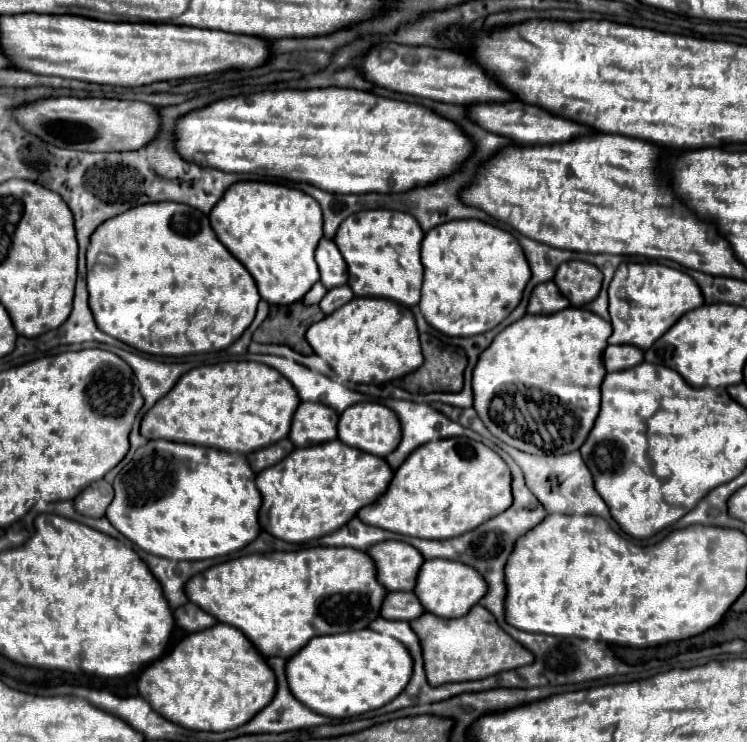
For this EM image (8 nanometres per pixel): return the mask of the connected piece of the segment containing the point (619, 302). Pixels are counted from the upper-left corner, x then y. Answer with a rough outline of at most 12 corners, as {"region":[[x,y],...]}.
{"region":[[622,262],[608,344],[648,350],[704,304],[688,274]]}

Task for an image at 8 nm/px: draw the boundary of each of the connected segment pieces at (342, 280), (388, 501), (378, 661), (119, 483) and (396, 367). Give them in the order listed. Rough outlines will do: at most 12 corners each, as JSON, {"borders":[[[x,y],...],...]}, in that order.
{"borders":[[[328,238],[316,250],[320,282],[330,290],[348,282],[346,262]],[[468,438],[416,448],[364,524],[454,538],[512,504],[504,460]],[[374,630],[316,636],[286,662],[296,700],[352,718],[412,676]],[[150,440],[106,518],[160,558],[250,544],[262,496],[242,454]],[[352,298],[306,340],[342,380],[424,364],[414,314]]]}

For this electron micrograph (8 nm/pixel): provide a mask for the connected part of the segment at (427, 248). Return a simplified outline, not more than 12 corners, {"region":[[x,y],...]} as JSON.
{"region":[[452,220],[422,240],[420,310],[446,336],[498,326],[530,268],[510,232]]}

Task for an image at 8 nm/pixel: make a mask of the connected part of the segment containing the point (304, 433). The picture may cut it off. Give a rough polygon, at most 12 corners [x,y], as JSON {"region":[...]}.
{"region":[[300,402],[288,438],[314,446],[336,438],[336,410]]}

